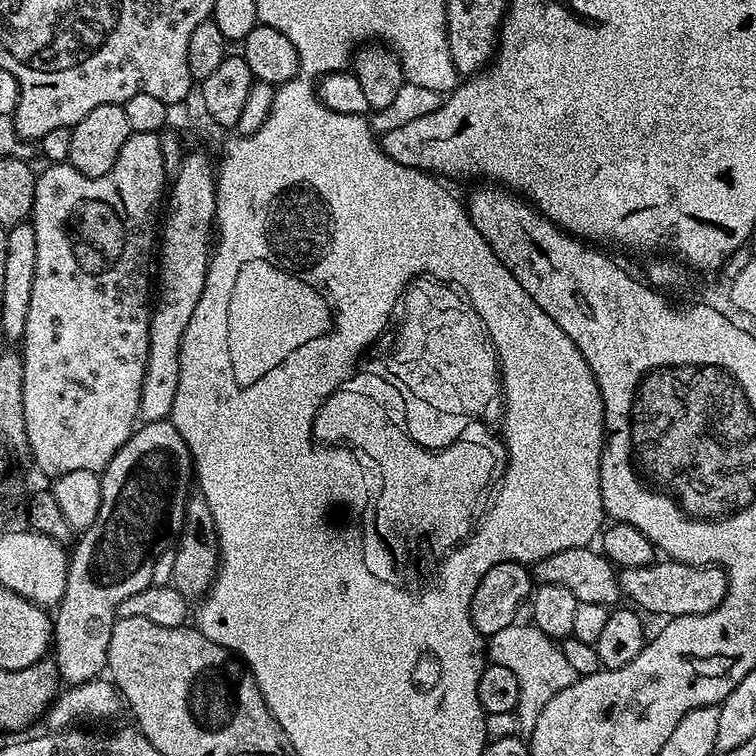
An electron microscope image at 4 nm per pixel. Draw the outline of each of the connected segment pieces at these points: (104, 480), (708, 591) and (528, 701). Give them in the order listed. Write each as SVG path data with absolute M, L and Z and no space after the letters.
M171 419L159 420L158 422L150 422L149 424L141 423L139 427L137 427L136 431L133 432L131 438L129 438L125 444L118 450L118 454L114 454L114 458L110 458L110 462L103 468L103 470L99 473L100 477L100 490L102 492L102 500L100 505L98 506L98 518L94 518L94 522L87 530L85 530L82 535L75 541L76 549L70 552L70 559L68 562L68 573L66 574L66 586L65 592L61 596L61 600L59 604L57 604L54 608L54 619L52 622L52 643L54 645L54 656L56 652L56 665L54 665L55 671L58 673L61 681L65 685L75 686L78 684L85 684L86 682L90 682L91 680L97 679L107 669L108 667L108 647L110 646L110 630L112 629L112 625L116 623L118 619L118 613L120 611L120 607L122 606L122 602L126 598L130 598L130 594L138 594L138 590L146 590L147 588L151 588L154 583L154 577L152 575L156 572L156 552L160 552L164 547L171 545L173 541L177 539L180 535L180 529L184 527L184 511L186 510L186 506L188 505L188 498L190 495L190 489L188 489L188 483L191 485L194 480L194 465L192 463L192 452L186 446L186 442L182 438L182 434L178 434L178 430L173 426Z
M664 558L641 568L620 568L618 575L621 593L625 597L629 596L633 600L629 601L641 613L653 612L656 616L664 616L663 618L706 614L717 608L723 602L725 594L728 593L728 575L724 573L723 568L714 564L679 564L676 560Z
M531 622L512 623L487 637L486 656L491 663L506 666L506 670L510 670L510 674L517 679L518 698L514 715L519 731L524 734L532 733L534 726L538 726L538 714L542 714L546 702L578 679L563 647Z

